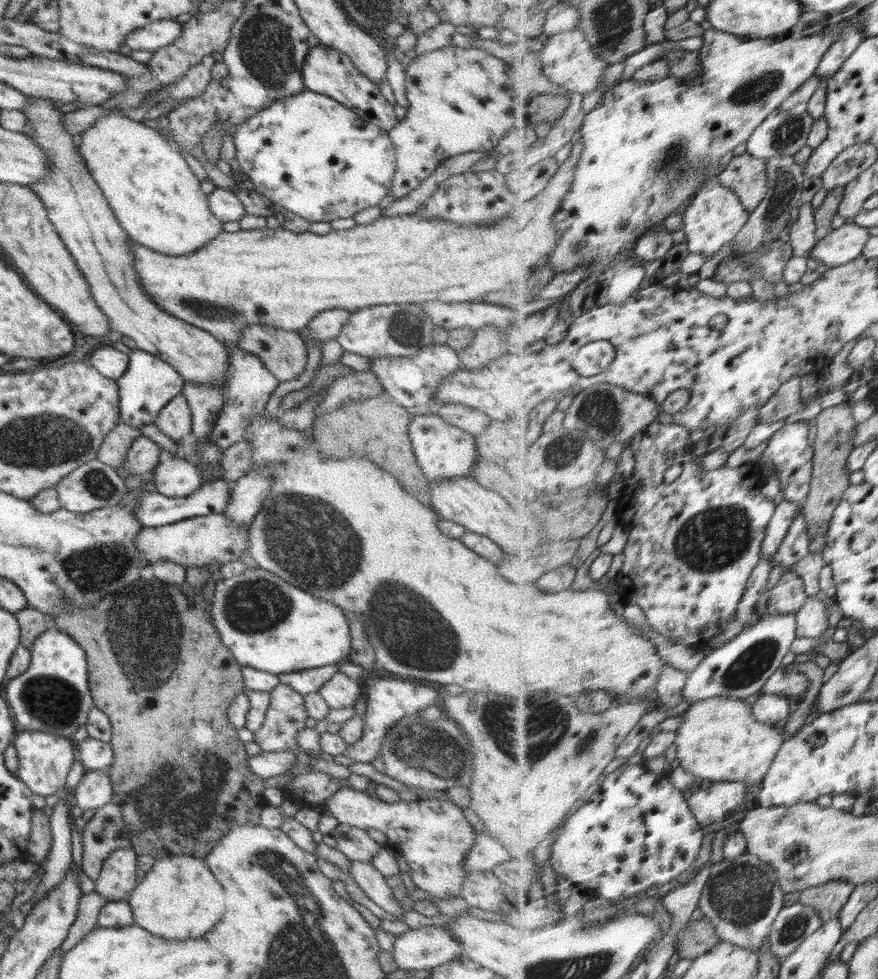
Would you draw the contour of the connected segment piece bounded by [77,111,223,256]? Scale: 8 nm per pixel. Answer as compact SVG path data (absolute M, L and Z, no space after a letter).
M112 111L110 115L96 119L92 127L82 132L77 148L114 216L134 243L168 256L183 256L202 249L223 232L223 223L212 214L207 195L200 189L200 180L192 173L180 151L142 121L132 121L121 112Z

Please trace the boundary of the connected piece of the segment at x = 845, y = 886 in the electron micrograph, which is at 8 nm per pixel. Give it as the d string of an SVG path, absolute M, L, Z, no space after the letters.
M832 880L802 891L801 902L813 906L823 922L828 922L841 914L856 889L856 884L848 880Z

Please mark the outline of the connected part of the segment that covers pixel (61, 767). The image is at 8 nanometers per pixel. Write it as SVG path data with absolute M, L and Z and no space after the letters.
M38 730L17 731L12 744L17 750L19 760L15 776L25 782L32 793L44 797L56 795L58 790L65 786L68 771L75 762L74 749L76 748L68 738L38 732Z

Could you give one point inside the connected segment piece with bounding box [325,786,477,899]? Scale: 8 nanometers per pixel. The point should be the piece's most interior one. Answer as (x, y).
(433, 836)

